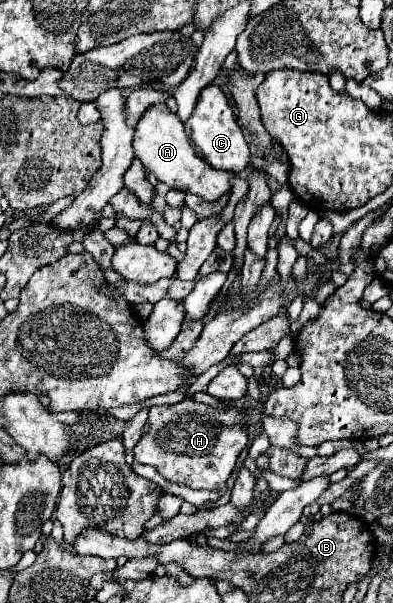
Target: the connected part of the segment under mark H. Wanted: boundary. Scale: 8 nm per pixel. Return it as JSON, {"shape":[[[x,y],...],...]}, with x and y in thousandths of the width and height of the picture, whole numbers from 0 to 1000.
{"shape":[[[471,662],[445,672],[384,675],[379,698],[384,715],[364,721],[338,741],[344,765],[389,771],[425,798],[445,798],[486,811],[573,818],[578,794],[598,778],[603,758],[628,741],[628,688],[618,688],[603,675],[567,682],[491,662]]]}

